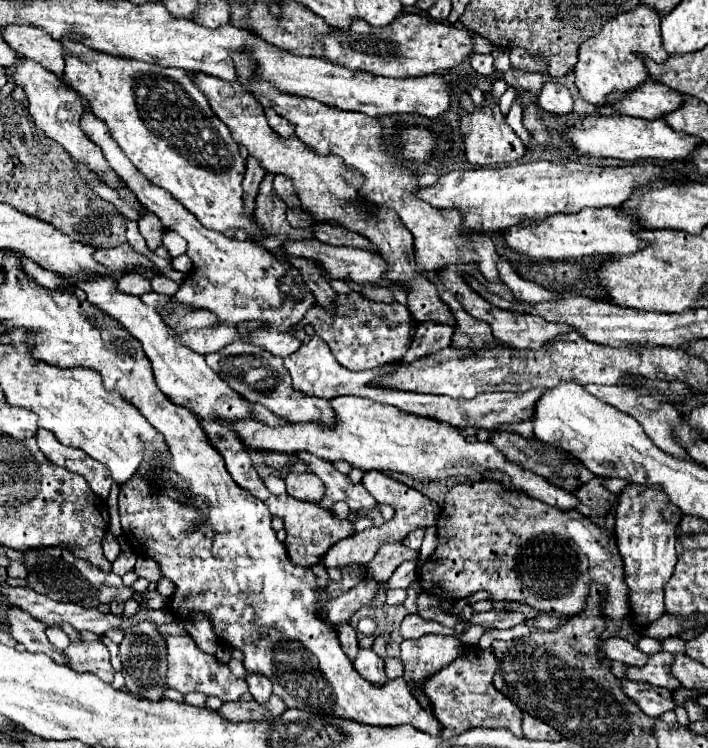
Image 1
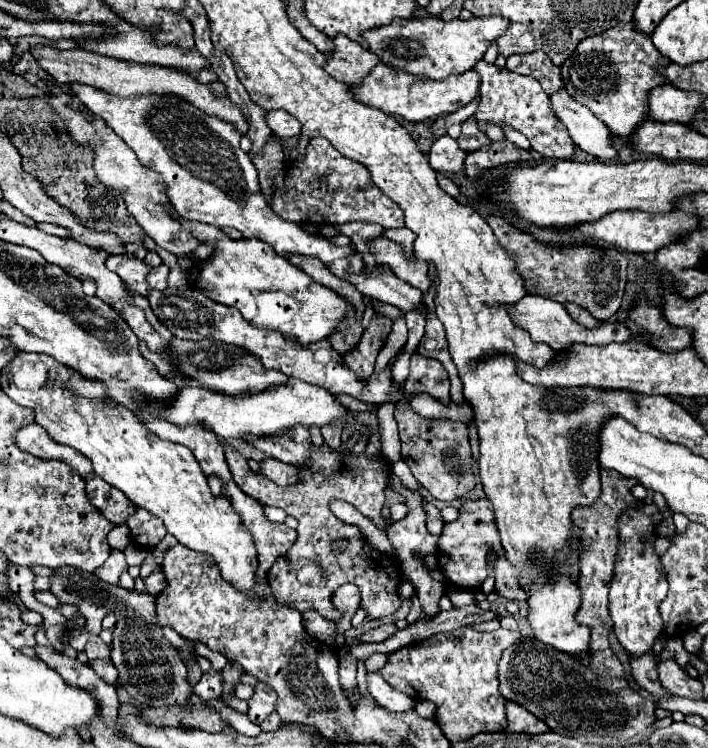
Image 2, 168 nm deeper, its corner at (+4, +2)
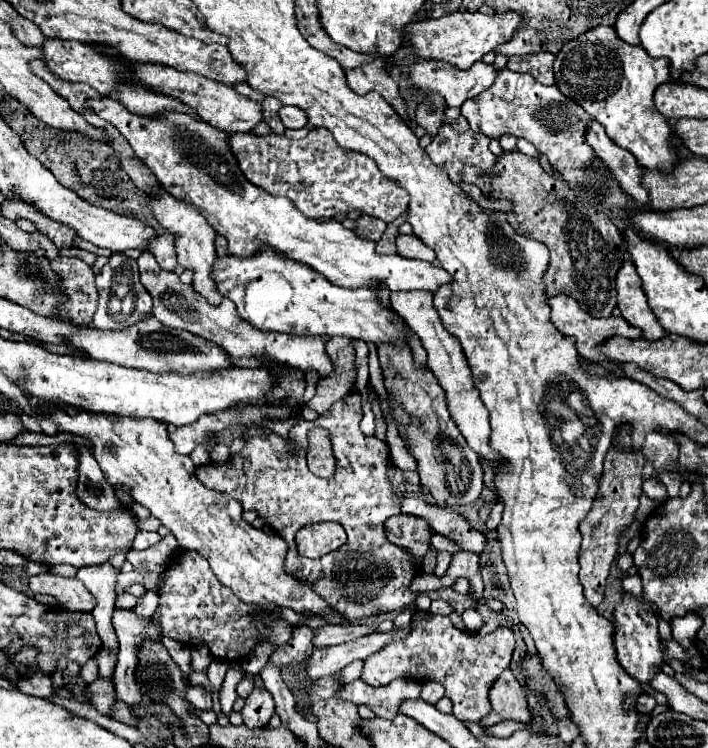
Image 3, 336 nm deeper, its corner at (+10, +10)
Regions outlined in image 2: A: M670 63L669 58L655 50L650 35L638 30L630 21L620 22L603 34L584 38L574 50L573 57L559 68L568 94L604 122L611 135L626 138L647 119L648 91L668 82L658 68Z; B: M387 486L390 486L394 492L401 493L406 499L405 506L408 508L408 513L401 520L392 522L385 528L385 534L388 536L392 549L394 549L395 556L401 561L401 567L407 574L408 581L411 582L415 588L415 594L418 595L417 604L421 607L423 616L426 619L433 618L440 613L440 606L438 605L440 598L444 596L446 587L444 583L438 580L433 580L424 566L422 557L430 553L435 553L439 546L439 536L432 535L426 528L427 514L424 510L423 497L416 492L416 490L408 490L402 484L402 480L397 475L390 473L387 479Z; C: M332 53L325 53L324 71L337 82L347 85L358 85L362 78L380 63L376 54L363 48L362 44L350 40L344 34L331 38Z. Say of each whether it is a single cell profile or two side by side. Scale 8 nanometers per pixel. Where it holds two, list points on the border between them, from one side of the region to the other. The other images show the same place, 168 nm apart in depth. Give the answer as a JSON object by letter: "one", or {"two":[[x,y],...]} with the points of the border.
{"A":"one","B":"one","C":"one"}

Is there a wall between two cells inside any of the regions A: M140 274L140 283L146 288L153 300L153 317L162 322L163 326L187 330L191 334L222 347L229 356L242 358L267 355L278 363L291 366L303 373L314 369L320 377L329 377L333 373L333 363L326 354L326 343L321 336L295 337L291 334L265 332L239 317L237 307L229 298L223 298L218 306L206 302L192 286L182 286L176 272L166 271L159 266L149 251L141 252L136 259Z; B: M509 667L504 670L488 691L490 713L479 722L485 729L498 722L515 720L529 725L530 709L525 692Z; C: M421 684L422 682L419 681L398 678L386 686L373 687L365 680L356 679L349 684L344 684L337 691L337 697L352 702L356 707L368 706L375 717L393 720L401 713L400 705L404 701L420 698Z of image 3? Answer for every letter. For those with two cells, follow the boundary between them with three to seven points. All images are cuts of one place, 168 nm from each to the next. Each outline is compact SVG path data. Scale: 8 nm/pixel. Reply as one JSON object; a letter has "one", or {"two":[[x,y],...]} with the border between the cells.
{"A":"one","B":"one","C":"one"}

